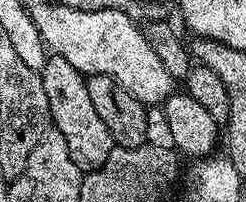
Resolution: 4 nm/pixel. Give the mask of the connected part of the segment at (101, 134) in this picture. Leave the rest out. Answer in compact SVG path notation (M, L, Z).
M56 55L46 56L44 67L39 70L43 91L47 91L49 119L52 128L67 139L67 151L71 151L71 160L79 167L82 175L95 171L107 163L107 155L115 148L111 131L101 122L87 95L86 74L80 73L67 59Z

